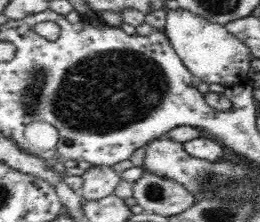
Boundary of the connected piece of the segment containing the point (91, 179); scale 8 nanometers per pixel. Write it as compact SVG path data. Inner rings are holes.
M94 165L81 178L82 185L77 191L84 202L95 202L95 200L113 195L120 179L119 174L107 165Z

